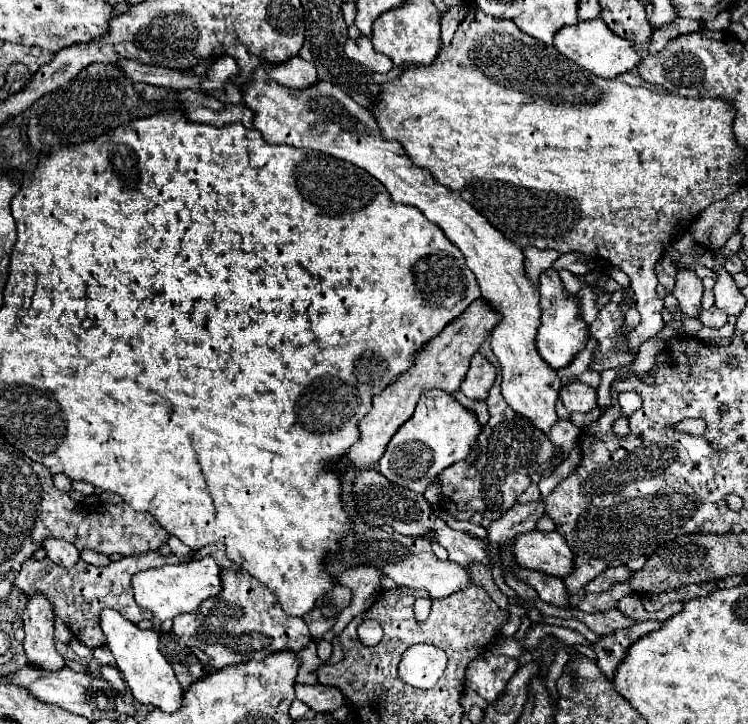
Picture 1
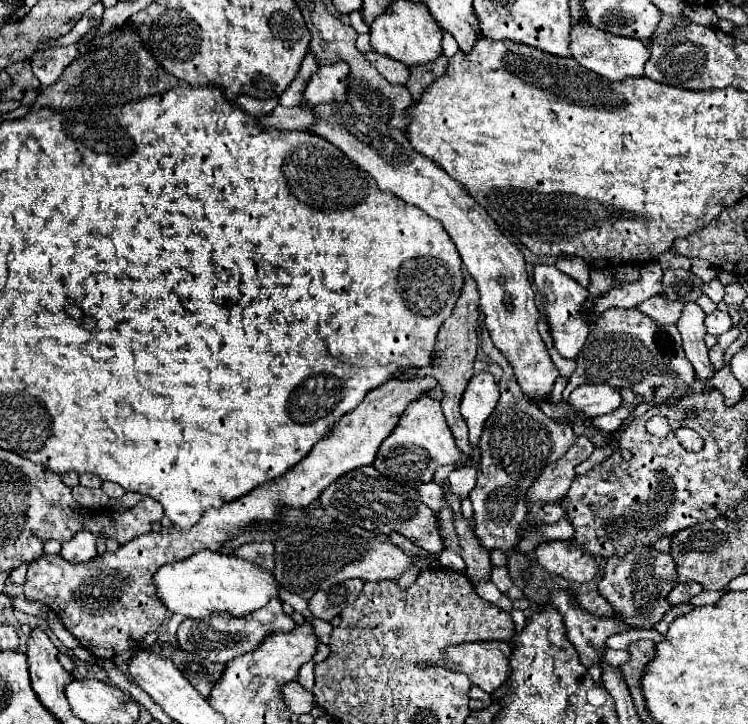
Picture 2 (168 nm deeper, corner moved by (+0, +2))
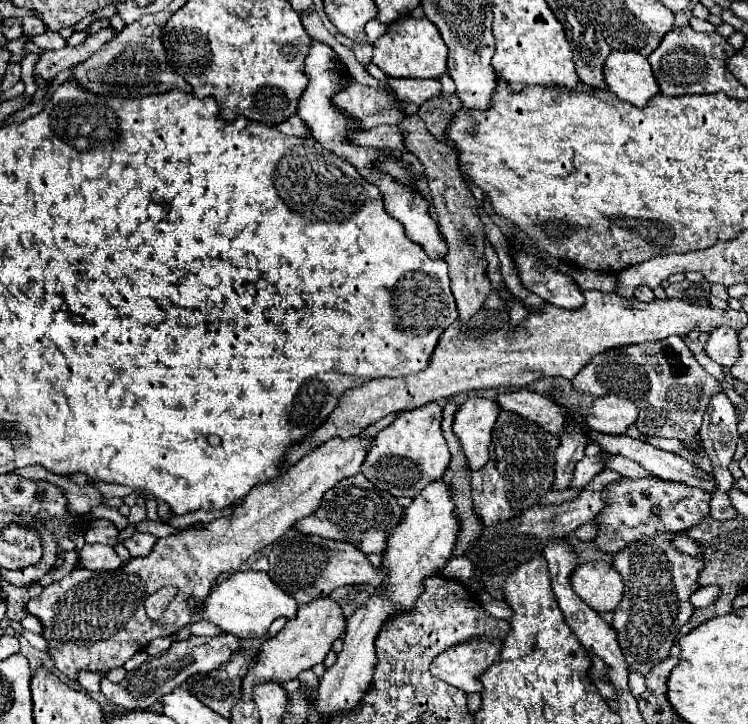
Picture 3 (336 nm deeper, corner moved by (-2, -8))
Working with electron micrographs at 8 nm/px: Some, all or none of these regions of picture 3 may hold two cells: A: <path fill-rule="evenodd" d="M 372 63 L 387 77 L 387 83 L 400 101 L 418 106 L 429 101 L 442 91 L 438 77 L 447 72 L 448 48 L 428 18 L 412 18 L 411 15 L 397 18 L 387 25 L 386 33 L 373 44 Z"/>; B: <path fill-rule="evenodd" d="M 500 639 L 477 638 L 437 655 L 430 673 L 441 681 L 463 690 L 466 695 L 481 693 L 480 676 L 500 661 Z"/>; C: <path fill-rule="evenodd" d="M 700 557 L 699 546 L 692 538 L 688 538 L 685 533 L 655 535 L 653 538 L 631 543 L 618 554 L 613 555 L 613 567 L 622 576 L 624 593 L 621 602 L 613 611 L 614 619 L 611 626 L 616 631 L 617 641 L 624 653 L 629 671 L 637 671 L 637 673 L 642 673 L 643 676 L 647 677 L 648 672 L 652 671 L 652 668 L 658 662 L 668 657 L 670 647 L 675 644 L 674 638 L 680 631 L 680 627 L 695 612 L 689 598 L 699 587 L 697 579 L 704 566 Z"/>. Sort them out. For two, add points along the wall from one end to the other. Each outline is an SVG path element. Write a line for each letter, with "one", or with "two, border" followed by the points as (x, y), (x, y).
A: two, border (387, 77), (412, 77), (436, 79)
B: one
C: two, border (674, 535), (670, 539), (670, 543), (676, 549), (699, 558)

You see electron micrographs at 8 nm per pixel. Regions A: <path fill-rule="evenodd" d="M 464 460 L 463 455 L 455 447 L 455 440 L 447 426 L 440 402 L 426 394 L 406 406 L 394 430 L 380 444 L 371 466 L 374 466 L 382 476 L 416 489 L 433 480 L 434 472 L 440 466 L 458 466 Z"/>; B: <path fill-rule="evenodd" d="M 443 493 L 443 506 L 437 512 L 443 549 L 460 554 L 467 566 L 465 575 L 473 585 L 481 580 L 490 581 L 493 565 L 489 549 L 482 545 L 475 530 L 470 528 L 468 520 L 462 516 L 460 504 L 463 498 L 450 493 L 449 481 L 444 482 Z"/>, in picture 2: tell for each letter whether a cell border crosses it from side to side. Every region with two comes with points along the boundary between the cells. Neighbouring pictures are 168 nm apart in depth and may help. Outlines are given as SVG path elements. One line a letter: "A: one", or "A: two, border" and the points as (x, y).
A: one
B: one

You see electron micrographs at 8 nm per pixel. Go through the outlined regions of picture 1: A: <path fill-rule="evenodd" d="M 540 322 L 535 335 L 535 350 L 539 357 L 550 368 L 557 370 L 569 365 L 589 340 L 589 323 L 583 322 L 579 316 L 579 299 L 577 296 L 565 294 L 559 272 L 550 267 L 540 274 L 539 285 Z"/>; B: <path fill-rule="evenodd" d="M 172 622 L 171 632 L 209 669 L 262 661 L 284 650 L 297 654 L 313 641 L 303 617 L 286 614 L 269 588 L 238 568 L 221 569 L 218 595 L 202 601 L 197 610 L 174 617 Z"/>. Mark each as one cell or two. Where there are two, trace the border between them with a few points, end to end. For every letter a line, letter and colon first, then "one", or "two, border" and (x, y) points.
A: one
B: one

